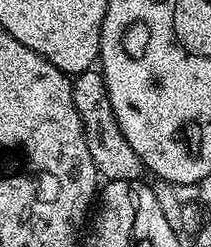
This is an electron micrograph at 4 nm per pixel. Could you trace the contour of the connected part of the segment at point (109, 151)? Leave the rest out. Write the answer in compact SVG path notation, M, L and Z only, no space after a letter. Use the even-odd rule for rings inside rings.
M98 68L86 69L83 73L74 74L71 90L73 103L81 115L81 123L85 131L85 143L89 147L89 155L93 155L95 170L100 178L107 181L137 181L144 176L143 161L129 147L129 139L121 131L117 123L117 115L113 115L113 103L109 103L109 91L105 87L105 79Z

